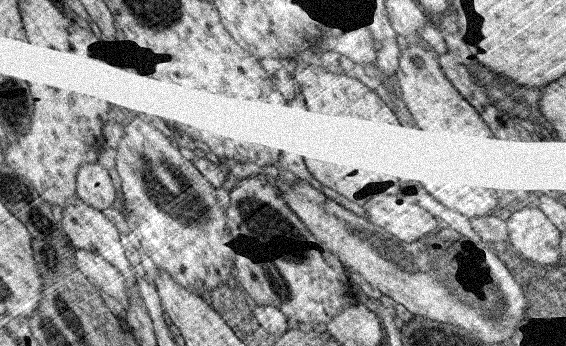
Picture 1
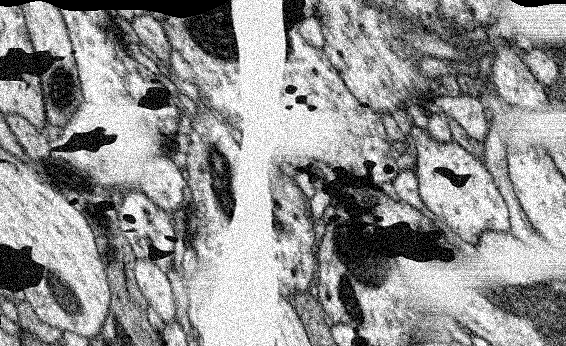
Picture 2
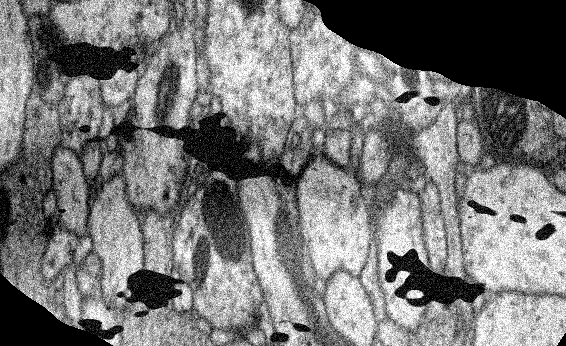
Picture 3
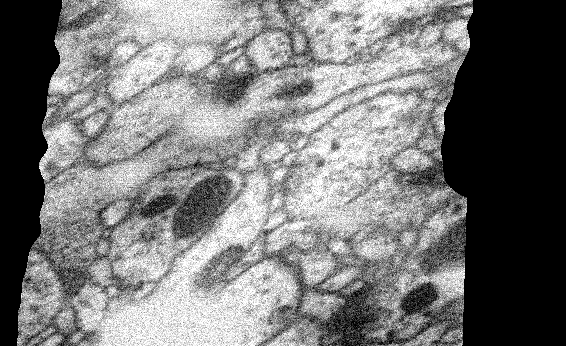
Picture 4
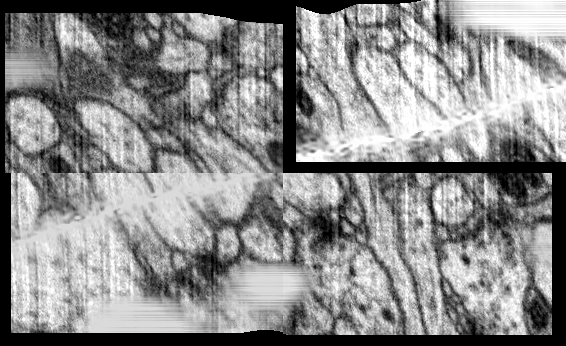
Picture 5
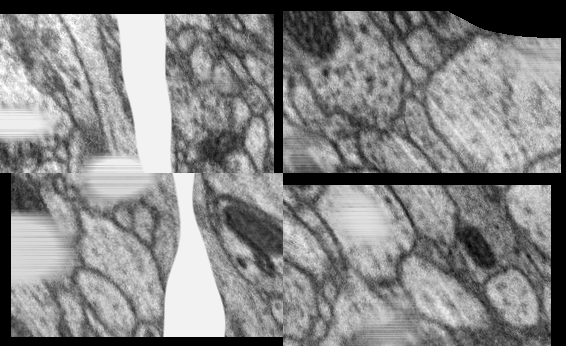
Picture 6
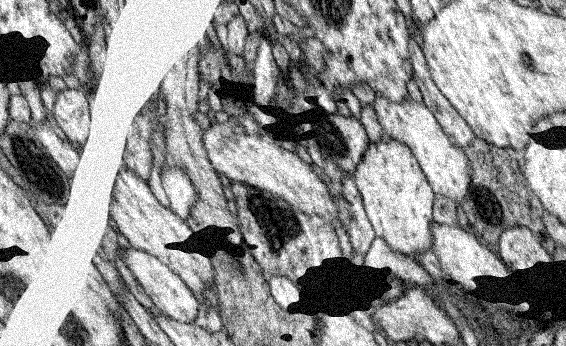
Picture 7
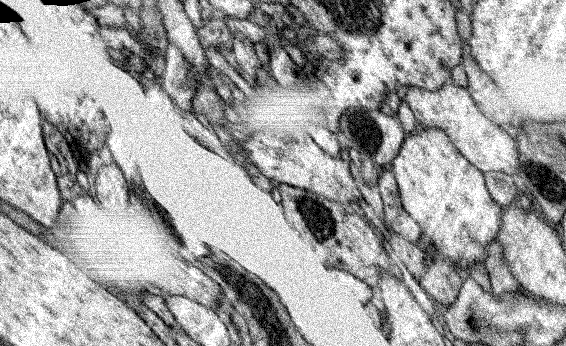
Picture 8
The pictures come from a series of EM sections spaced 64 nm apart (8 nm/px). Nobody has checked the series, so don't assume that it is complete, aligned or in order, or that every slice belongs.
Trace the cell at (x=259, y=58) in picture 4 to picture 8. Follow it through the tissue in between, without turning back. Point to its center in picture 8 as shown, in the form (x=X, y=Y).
(x=111, y=187)

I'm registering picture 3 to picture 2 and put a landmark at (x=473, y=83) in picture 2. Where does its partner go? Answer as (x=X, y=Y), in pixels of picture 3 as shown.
(x=401, y=130)

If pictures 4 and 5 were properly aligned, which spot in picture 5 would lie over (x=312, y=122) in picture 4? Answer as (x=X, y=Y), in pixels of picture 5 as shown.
(x=378, y=242)

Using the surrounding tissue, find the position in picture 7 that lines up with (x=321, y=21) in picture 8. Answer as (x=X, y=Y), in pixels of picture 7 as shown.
(x=301, y=16)

